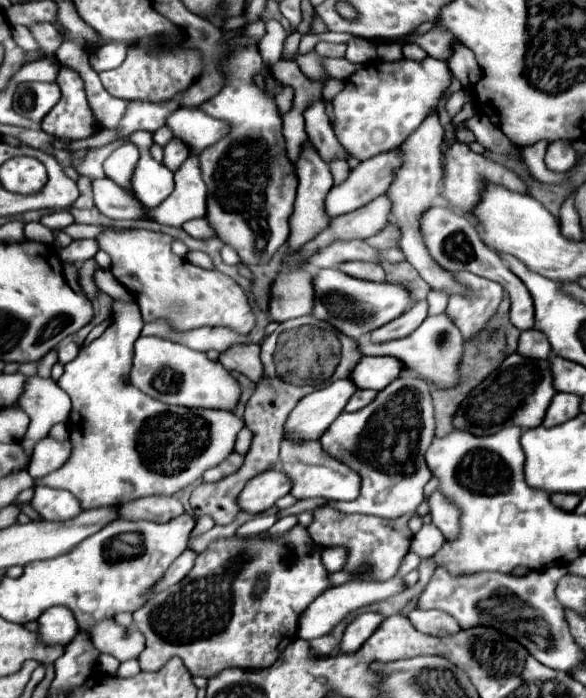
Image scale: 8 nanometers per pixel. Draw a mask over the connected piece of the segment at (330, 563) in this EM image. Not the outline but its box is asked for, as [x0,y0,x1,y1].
[323,549,347,573]

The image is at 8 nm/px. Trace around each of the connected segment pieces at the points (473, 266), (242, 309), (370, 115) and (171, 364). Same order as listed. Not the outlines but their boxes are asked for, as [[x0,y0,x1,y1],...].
[[419,207,535,331],[97,229,255,335],[333,57,451,161],[131,337,241,411]]

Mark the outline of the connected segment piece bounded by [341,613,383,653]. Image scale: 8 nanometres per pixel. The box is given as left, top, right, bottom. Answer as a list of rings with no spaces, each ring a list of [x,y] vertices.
[[[363,613],[363,615],[359,615],[345,629],[345,635],[341,639],[341,651],[343,653],[355,653],[373,635],[373,631],[379,627],[381,621],[383,621],[383,615],[379,615],[379,613]]]

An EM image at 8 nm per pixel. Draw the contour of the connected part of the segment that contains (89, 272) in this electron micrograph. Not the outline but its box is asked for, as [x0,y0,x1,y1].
[80,258,98,303]

